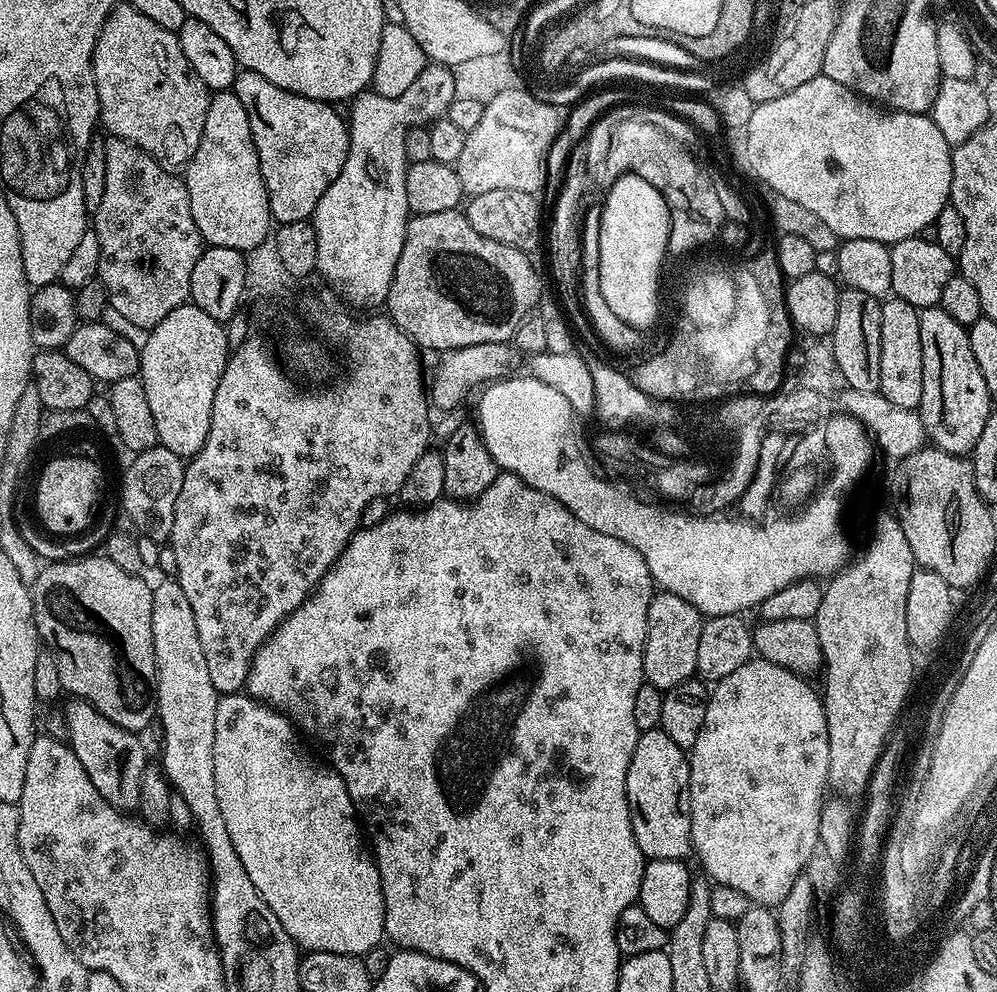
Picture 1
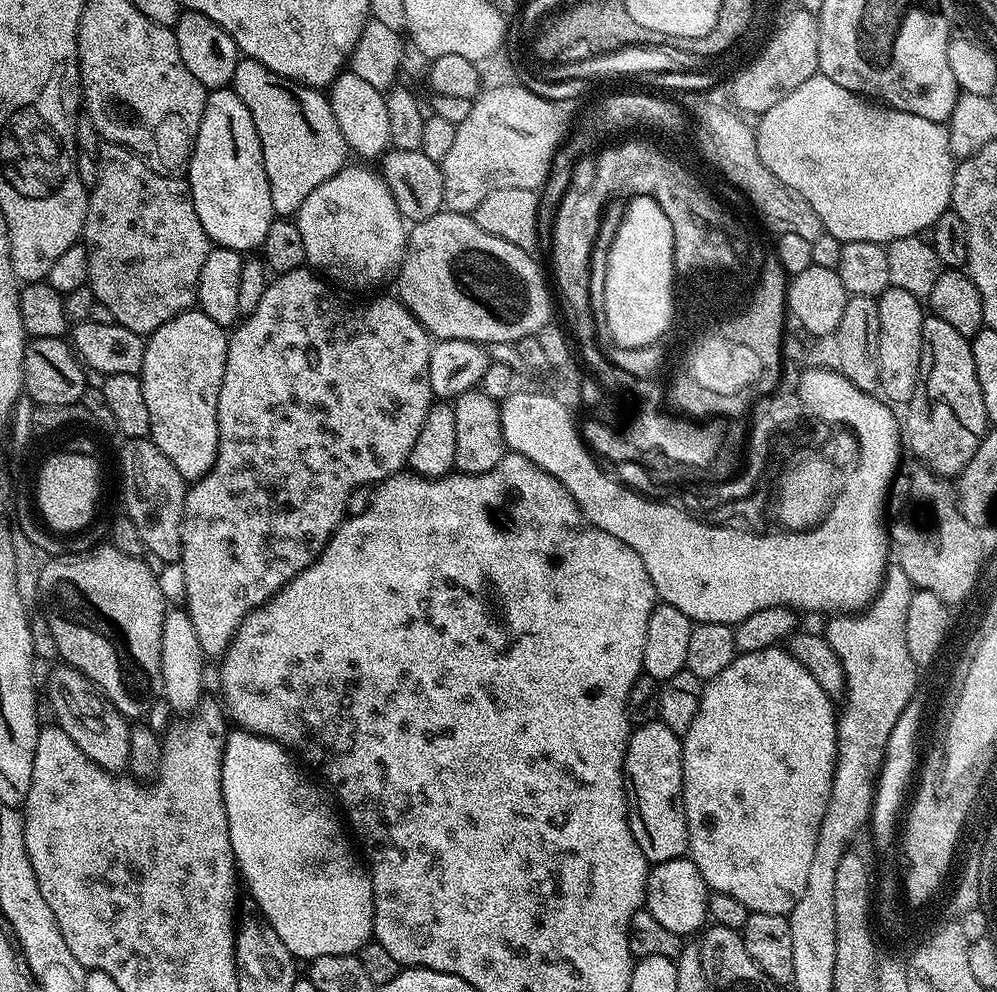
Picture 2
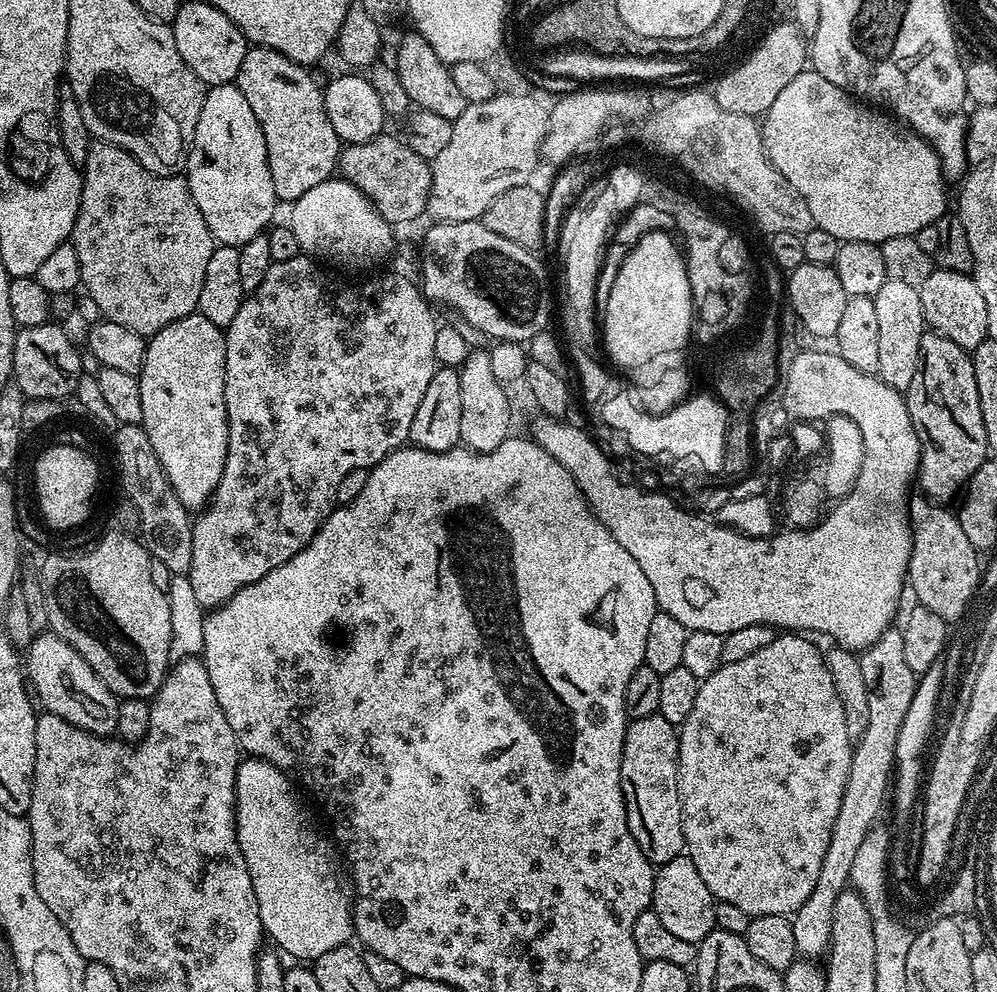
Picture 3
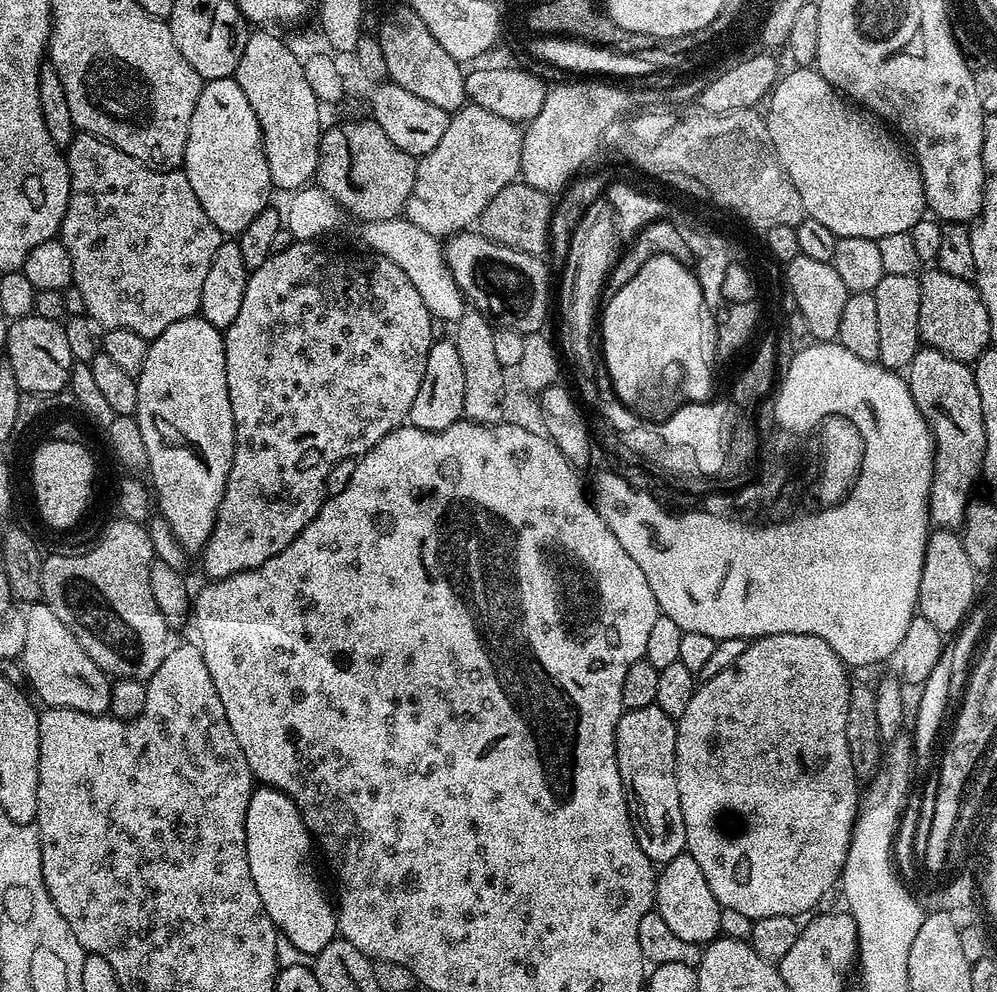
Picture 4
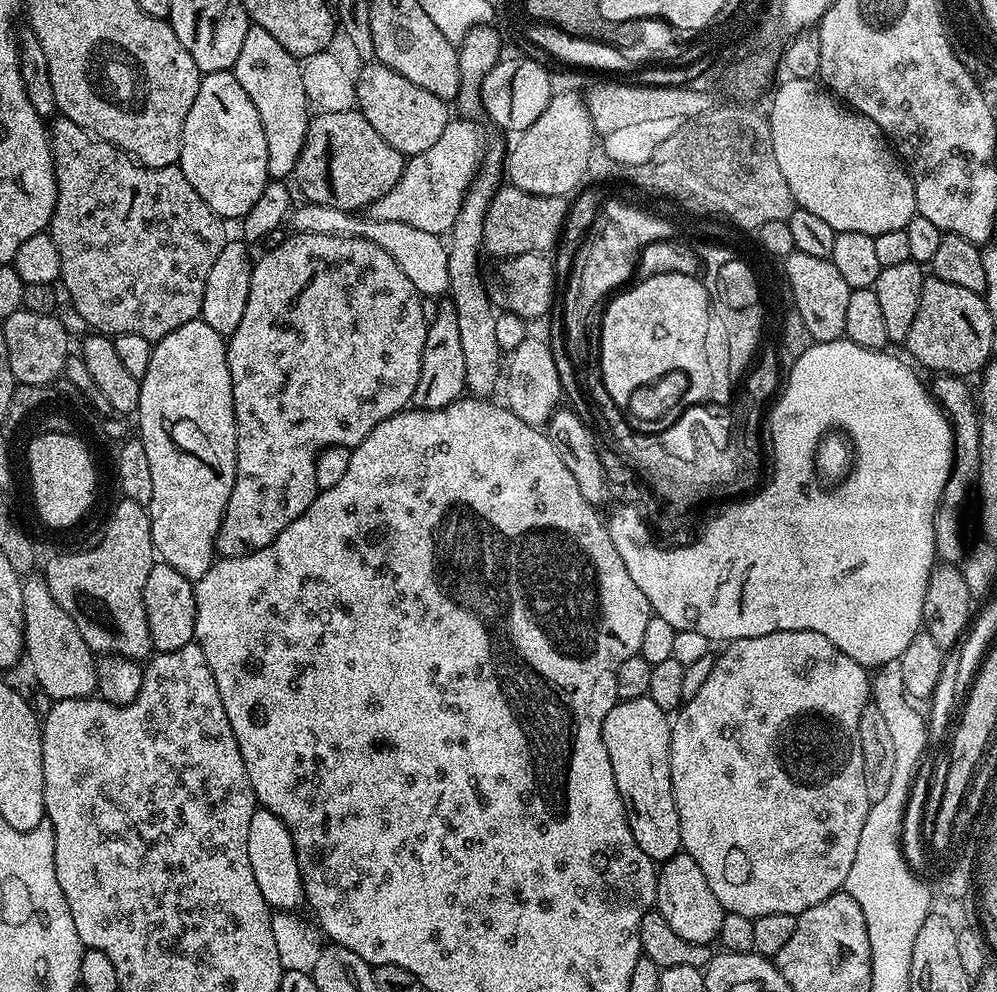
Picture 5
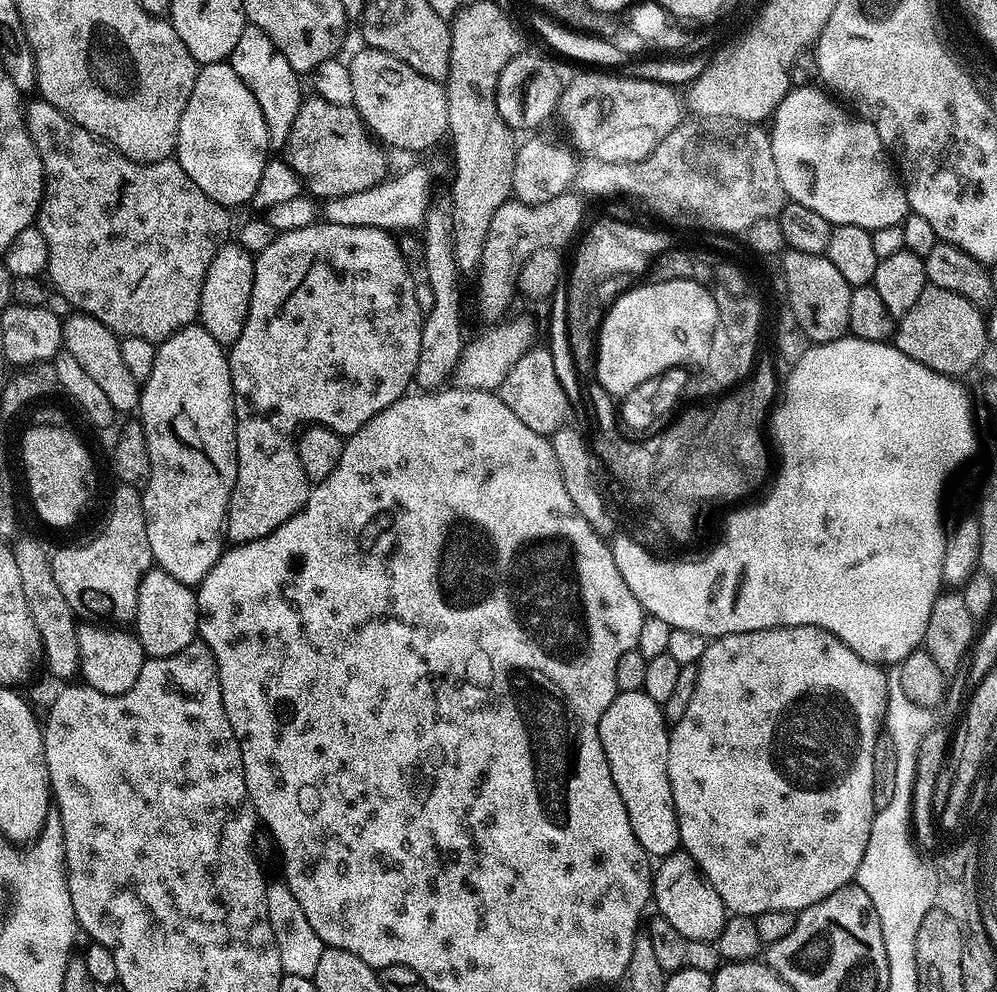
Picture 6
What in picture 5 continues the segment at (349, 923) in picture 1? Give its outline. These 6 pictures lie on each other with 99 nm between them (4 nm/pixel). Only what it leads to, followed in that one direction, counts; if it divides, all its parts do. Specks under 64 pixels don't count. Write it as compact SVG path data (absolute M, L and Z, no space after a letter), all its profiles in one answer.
M257 807L255 814L250 818L248 849L250 850L250 870L254 870L258 890L262 890L262 898L266 898L268 907L273 910L299 909L299 904L305 903L304 883L300 877L296 847L288 827L273 812Z

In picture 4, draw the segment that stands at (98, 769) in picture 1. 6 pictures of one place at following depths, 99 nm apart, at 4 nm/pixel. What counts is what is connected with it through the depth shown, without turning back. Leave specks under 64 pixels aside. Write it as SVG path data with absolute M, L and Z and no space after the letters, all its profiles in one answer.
M43 602L27 605L23 613L26 622L25 648L19 659L24 662L24 672L36 691L35 699L50 708L69 708L95 716L105 715L110 709L112 684L109 677L82 650L82 642L70 634L66 622Z

